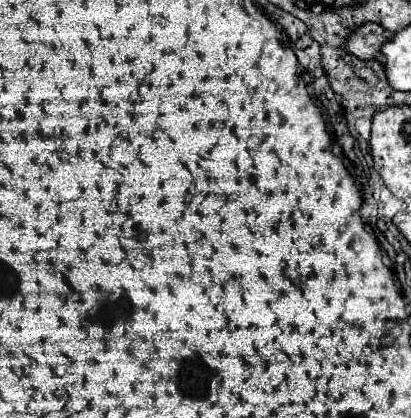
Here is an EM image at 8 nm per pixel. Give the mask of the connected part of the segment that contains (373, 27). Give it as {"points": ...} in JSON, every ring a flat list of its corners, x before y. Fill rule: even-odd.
{"points":[[369,22,351,34,351,38,343,44,343,48,349,50,351,54,355,54,357,58,373,60,385,42,389,42,385,28]]}

